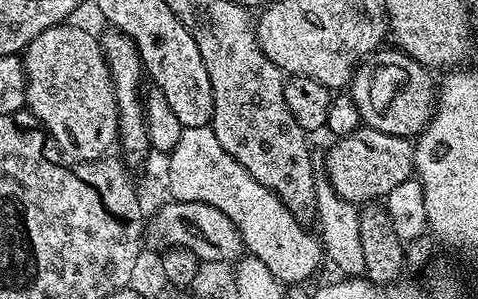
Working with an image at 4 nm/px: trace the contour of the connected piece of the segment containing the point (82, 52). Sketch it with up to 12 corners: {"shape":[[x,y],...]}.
{"shape":[[99,36],[26,46],[26,107],[72,159],[118,143]]}

